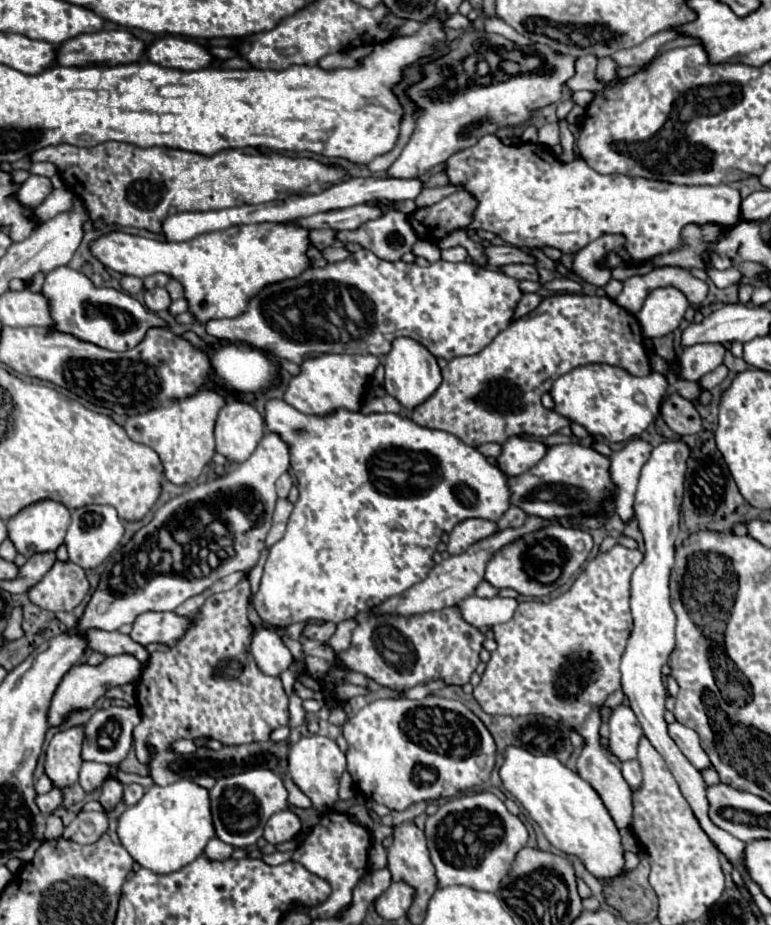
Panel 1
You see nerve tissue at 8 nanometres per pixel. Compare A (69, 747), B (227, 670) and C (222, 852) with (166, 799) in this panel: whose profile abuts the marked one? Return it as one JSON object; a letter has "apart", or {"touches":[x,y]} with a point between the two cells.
{"A":"apart","B":{"touches":[166,785]},"C":{"touches":[206,844]}}

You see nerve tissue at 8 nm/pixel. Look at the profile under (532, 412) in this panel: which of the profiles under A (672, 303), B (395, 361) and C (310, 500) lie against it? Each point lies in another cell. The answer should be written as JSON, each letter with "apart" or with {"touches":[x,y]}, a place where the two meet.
{"A":{"touches":[640,326]},"B":{"touches":[430,394]},"C":{"touches":[441,429]}}

